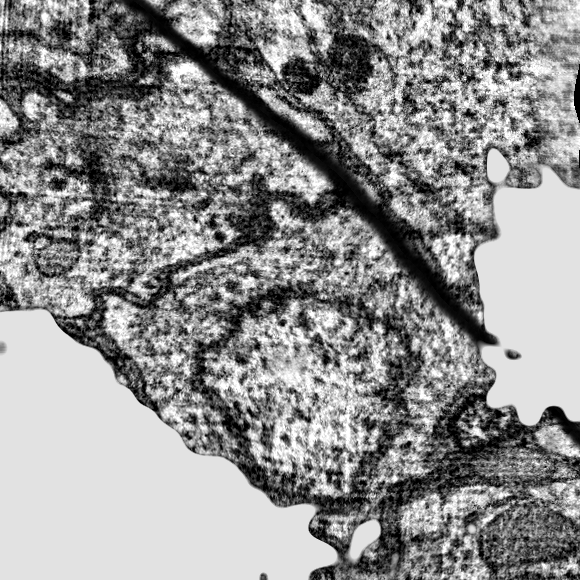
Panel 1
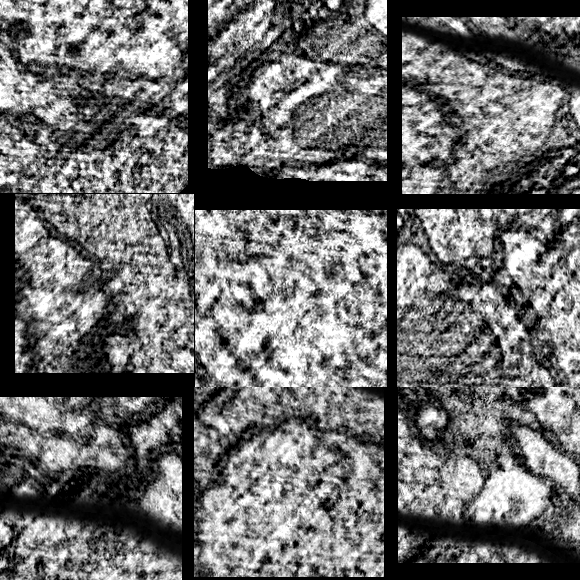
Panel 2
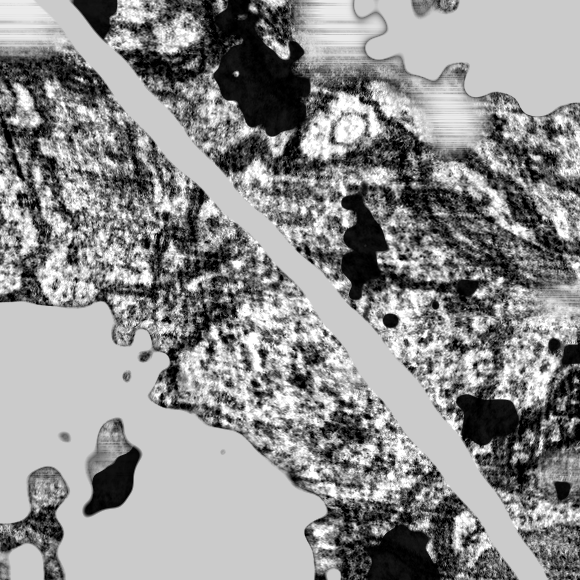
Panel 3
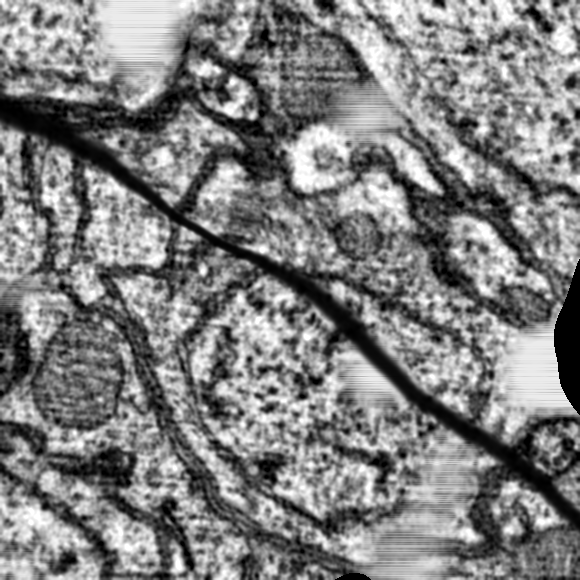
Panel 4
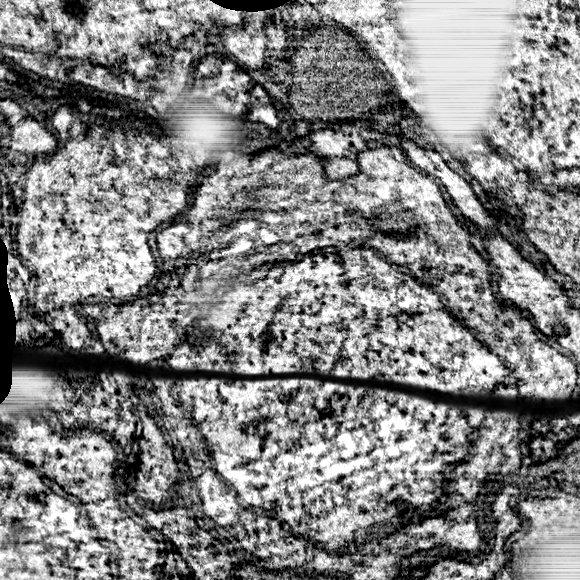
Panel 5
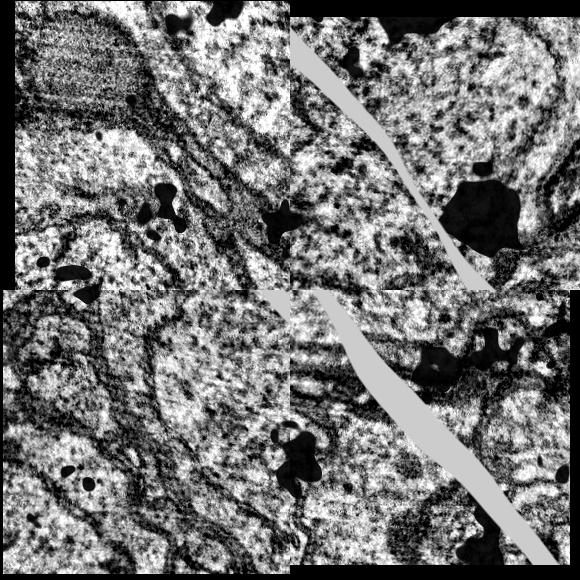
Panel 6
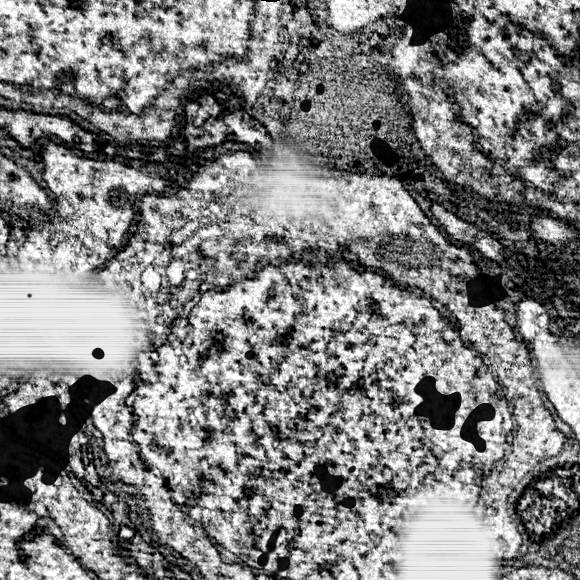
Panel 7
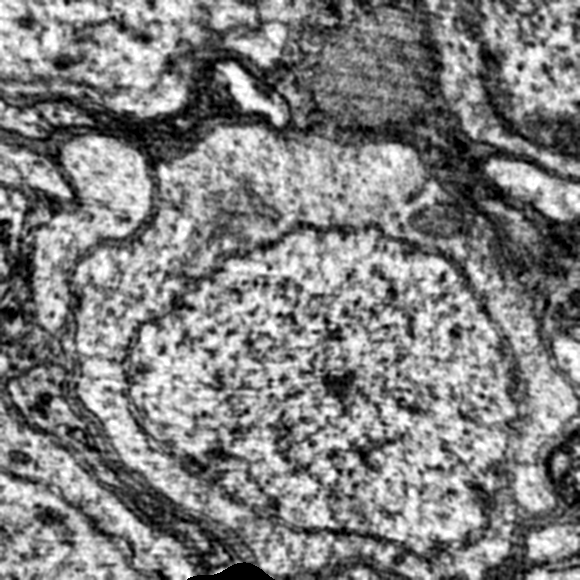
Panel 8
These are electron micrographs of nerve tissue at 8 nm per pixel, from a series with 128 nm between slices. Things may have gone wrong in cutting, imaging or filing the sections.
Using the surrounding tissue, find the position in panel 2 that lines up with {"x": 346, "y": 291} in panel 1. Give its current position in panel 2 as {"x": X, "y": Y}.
{"x": 342, "y": 435}

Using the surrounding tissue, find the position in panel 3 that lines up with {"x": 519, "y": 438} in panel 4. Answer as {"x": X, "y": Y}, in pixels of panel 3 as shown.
{"x": 546, "y": 408}

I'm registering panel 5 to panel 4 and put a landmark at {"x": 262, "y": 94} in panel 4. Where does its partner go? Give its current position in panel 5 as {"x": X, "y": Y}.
{"x": 272, "y": 93}

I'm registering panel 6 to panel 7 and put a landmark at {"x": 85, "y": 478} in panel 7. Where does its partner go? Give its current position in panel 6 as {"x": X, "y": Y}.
{"x": 104, "y": 439}

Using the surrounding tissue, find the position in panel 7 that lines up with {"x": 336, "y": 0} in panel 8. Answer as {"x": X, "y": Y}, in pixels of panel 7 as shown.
{"x": 318, "y": 44}

